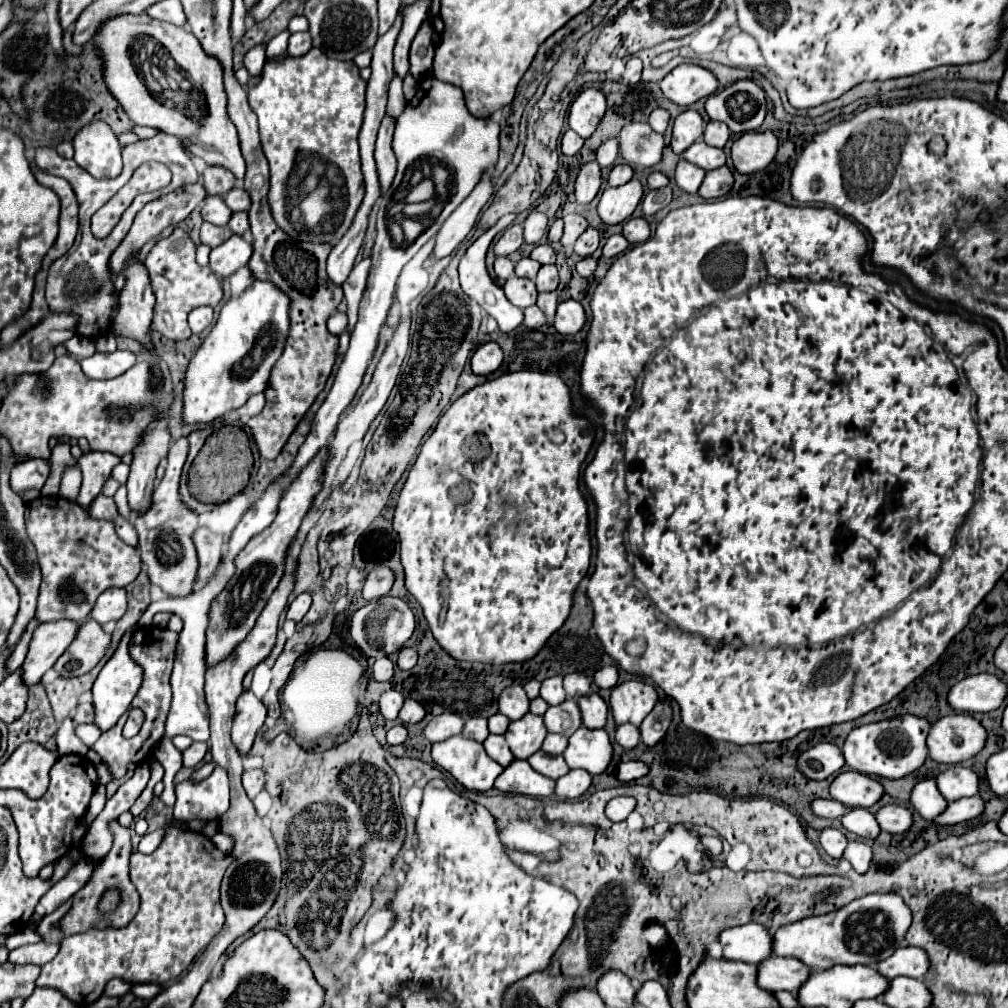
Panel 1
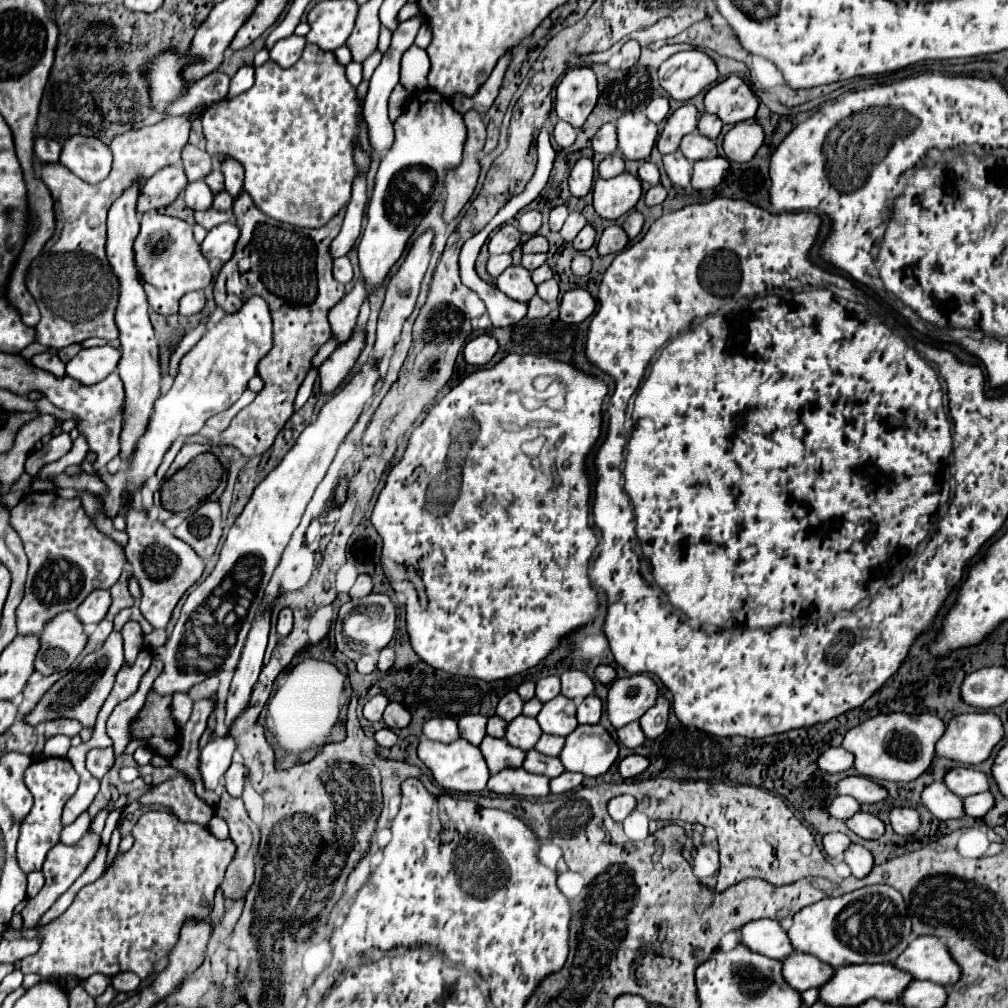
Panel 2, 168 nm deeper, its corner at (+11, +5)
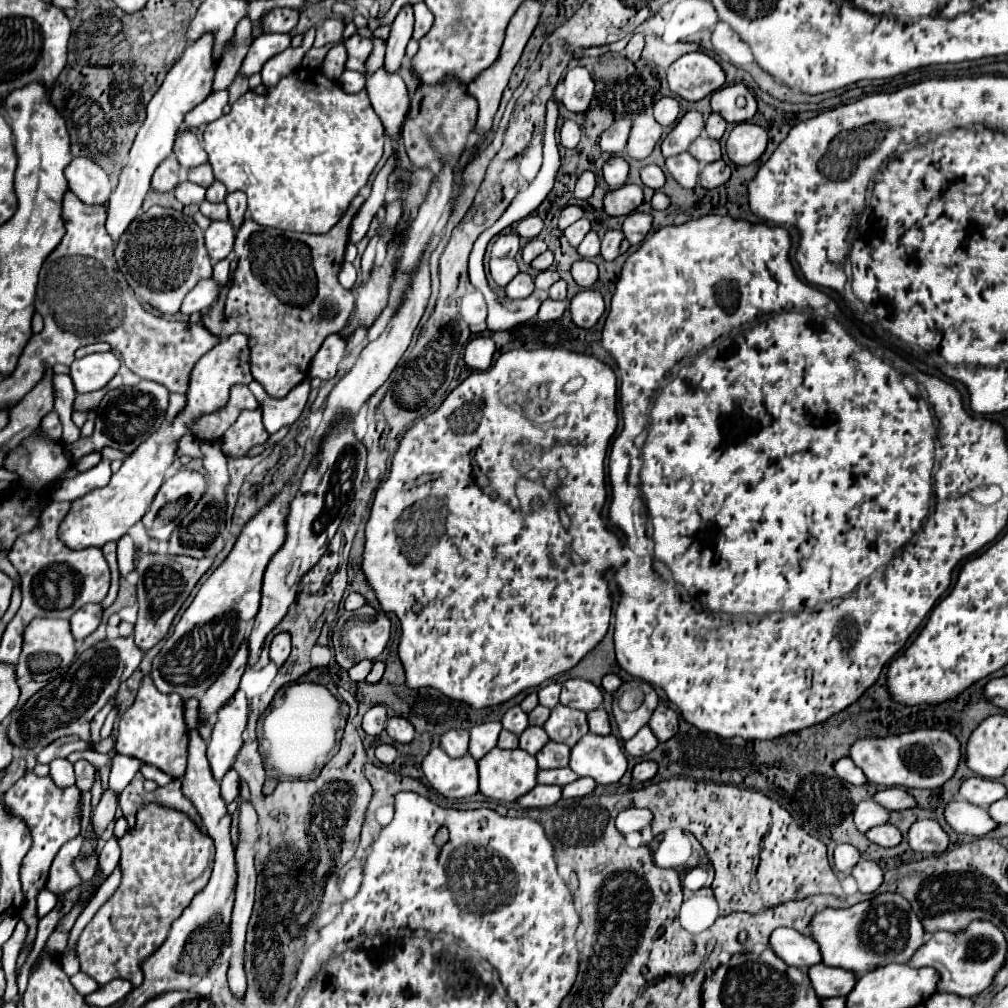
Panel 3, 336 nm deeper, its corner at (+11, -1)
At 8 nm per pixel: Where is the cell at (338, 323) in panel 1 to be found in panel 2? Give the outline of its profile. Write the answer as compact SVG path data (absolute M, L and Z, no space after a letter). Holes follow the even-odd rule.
M359 279L355 281L355 287L351 293L347 293L347 297L343 297L343 301L339 301L339 305L335 305L335 309L331 309L329 313L329 323L331 323L331 337L337 341L337 345L343 345L351 339L353 329L357 325L357 317L359 317L359 309L367 299L367 289L365 289L365 281Z

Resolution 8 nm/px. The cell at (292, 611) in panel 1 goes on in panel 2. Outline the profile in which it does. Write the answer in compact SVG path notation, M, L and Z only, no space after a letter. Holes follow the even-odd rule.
M283 609L279 613L279 621L277 621L277 633L279 633L279 637L281 639L287 637L291 633L291 627L293 627L293 613L291 613L291 609Z

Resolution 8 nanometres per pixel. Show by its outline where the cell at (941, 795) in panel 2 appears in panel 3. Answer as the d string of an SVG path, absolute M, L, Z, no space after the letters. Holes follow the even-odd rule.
M953 799L945 805L945 821L957 831L967 835L983 837L997 827L997 823L987 815L985 809L975 807L963 799Z

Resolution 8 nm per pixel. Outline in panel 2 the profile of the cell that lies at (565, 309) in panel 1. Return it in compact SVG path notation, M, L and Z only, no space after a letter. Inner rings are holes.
M573 289L563 295L559 317L565 323L583 323L597 307L595 297L585 289Z

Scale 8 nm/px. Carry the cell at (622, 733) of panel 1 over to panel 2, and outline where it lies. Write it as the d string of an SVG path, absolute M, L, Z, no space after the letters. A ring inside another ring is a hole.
M635 721L635 723L631 723L631 725L625 725L623 729L617 729L617 737L619 737L619 741L621 741L625 747L629 747L629 749L639 747L639 745L645 741L645 733L643 733L639 721Z

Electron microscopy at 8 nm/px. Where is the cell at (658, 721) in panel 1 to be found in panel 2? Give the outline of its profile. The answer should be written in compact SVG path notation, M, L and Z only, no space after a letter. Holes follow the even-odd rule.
M659 697L657 703L639 719L641 729L647 735L647 739L655 739L655 737L659 737L667 729L669 709L671 709L669 701L665 697Z

